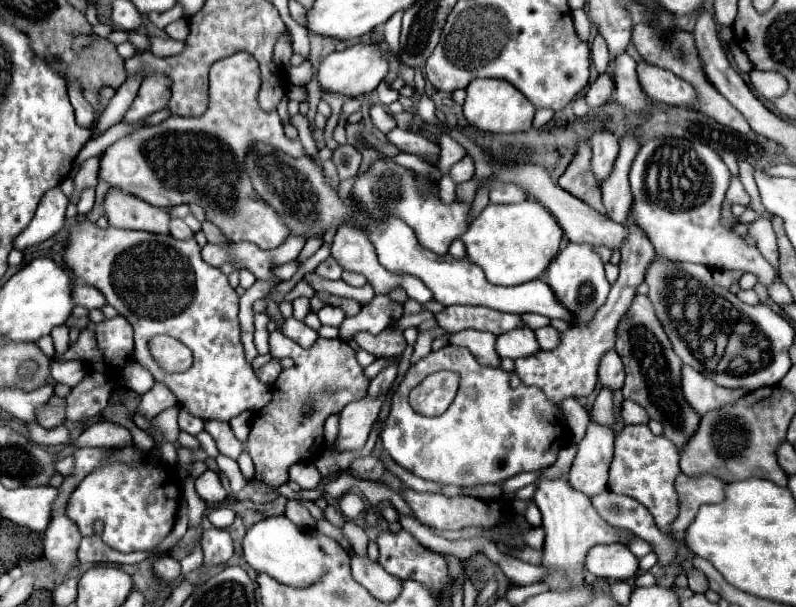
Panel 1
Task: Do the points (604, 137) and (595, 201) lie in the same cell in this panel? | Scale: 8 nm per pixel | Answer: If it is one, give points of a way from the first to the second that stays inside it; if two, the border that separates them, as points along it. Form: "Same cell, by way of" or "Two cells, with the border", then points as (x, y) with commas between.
Two cells, with the border (588, 142), (590, 147), (592, 148), (591, 168), (593, 174), (596, 176), (597, 182), (600, 185)

